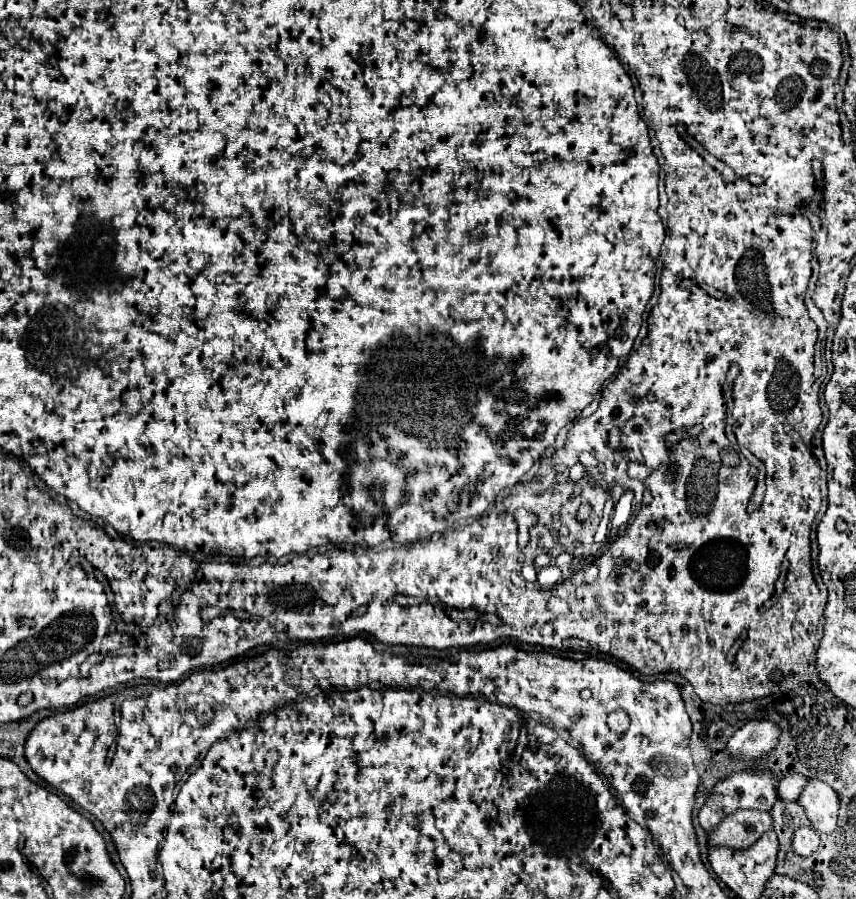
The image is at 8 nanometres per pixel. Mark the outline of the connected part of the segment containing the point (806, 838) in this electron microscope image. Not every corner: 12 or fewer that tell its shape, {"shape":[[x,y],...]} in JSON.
{"shape":[[810,827],[792,835],[792,851],[800,857],[812,855],[820,837]]}

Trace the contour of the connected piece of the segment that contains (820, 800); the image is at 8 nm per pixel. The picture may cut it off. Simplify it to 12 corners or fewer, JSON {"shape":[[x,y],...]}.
{"shape":[[810,779],[798,803],[816,831],[836,829],[838,793]]}

